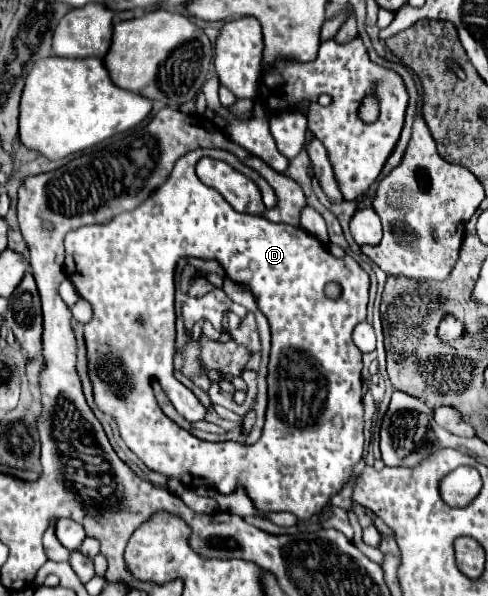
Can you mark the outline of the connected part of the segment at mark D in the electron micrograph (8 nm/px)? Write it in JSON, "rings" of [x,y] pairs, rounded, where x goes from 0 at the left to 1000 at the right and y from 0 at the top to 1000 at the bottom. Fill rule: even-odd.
{"rings":[[[408,247],[400,253],[387,253],[383,260],[375,260],[363,273],[359,273],[359,284],[350,287],[346,300],[318,320],[309,324],[277,354],[264,354],[264,357],[248,357],[240,361],[236,367],[227,367],[223,374],[211,374],[211,378],[174,378],[166,384],[154,384],[154,388],[141,388],[137,398],[133,398],[133,461],[137,468],[154,478],[158,492],[186,508],[191,515],[191,535],[174,545],[174,576],[178,576],[178,599],[182,599],[182,633],[186,633],[186,643],[191,643],[191,659],[195,659],[195,676],[199,683],[227,696],[240,713],[244,713],[244,723],[248,723],[248,737],[256,740],[256,747],[314,790],[322,794],[334,794],[334,797],[346,797],[346,800],[371,800],[371,807],[379,807],[379,814],[387,820],[406,820],[410,817],[436,817],[445,820],[449,827],[457,831],[469,831],[477,824],[486,824],[490,817],[510,831],[510,837],[518,841],[523,854],[527,854],[527,864],[531,867],[543,867],[547,861],[564,861],[564,857],[592,857],[600,864],[609,864],[617,874],[629,874],[633,867],[641,867],[645,861],[654,861],[670,844],[674,837],[711,810],[711,804],[719,800],[719,787],[727,777],[740,773],[740,760],[744,760],[744,676],[740,676],[740,666],[744,666],[744,653],[740,653],[740,619],[744,619],[744,609],[740,609],[740,589],[727,582],[723,569],[719,569],[719,559],[727,552],[727,545],[736,539],[748,535],[752,529],[752,502],[756,502],[756,461],[736,448],[736,441],[727,435],[719,435],[715,428],[707,431],[682,431],[670,414],[662,408],[654,408],[641,394],[633,394],[629,388],[621,388],[617,381],[600,381],[600,378],[584,378],[584,374],[555,374],[539,364],[527,364],[527,361],[506,361],[506,357],[486,357],[441,317],[416,310],[408,304],[408,297],[400,294],[400,277],[412,263],[436,263],[436,267],[453,267],[453,270],[465,270],[473,280],[490,284],[498,294],[514,297],[531,317],[535,317],[535,327],[539,327],[539,341],[547,351],[564,347],[568,344],[568,331],[564,331],[564,320],[551,314],[551,307],[527,290],[518,287],[514,280],[498,277],[477,257],[461,253],[461,250],[420,250],[420,247]],[[371,431],[416,431],[416,435],[445,435],[453,441],[453,448],[461,451],[465,465],[477,468],[482,475],[506,475],[518,498],[527,502],[527,515],[543,525],[543,532],[551,535],[551,545],[555,545],[555,562],[559,562],[559,579],[555,579],[555,606],[551,606],[551,629],[547,629],[547,643],[551,643],[551,683],[547,683],[547,703],[543,703],[543,716],[539,716],[539,730],[535,737],[523,743],[523,747],[498,747],[498,743],[482,743],[482,740],[461,742],[426,742],[404,733],[395,733],[387,723],[371,720],[367,713],[359,713],[322,680],[322,669],[314,663],[314,653],[309,653],[309,636],[322,636],[326,646],[334,649],[338,663],[346,666],[346,673],[355,676],[355,683],[367,690],[367,696],[383,700],[389,708],[402,708],[416,705],[424,693],[424,686],[408,676],[408,669],[379,649],[371,646],[359,633],[355,633],[355,599],[359,599],[359,515],[355,515],[355,488],[359,488],[359,471],[355,471],[355,458],[359,458],[359,441],[363,435]],[[670,475],[695,475],[699,478],[699,495],[691,502],[678,502],[666,495],[666,478]]]}

